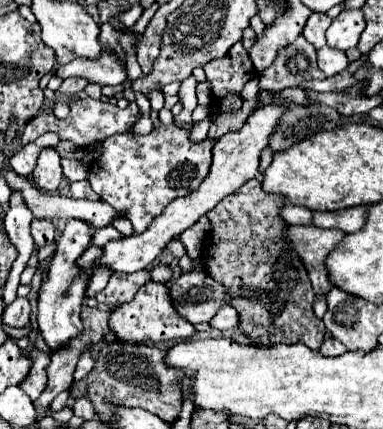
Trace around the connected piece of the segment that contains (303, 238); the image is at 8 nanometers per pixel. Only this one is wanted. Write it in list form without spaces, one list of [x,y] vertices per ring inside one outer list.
[[[291,225],[289,237],[293,241],[295,251],[305,263],[309,279],[313,283],[315,295],[325,297],[335,285],[329,281],[327,275],[327,255],[343,241],[345,233],[339,229],[319,229],[319,227],[305,227],[305,225]]]

